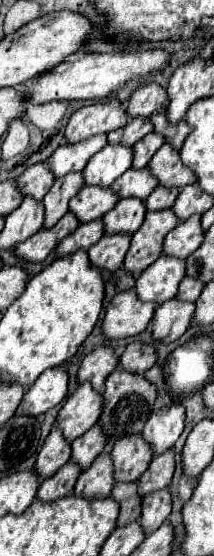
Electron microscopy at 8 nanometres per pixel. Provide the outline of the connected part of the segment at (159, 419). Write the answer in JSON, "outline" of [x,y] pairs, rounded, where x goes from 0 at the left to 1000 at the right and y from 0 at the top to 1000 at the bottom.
{"outline":[[[846,723],[743,730],[706,741],[678,759],[668,788],[706,799],[724,817],[790,809],[855,777],[864,763],[864,734]]]}

